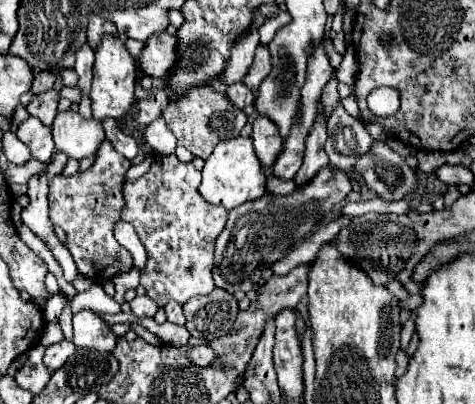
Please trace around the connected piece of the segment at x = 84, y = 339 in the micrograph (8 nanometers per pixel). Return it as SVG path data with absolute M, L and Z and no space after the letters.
M80 310L74 314L74 338L78 348L94 348L98 352L112 352L116 346L116 334L112 326L104 322L92 310Z

